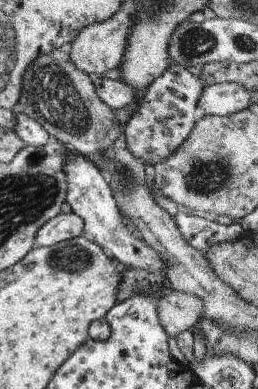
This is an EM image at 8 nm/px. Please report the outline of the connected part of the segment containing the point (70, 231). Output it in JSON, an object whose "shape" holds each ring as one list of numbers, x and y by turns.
{"shape":[[74,213,59,214,42,225,35,234,34,247,49,247,82,235,83,222]]}

